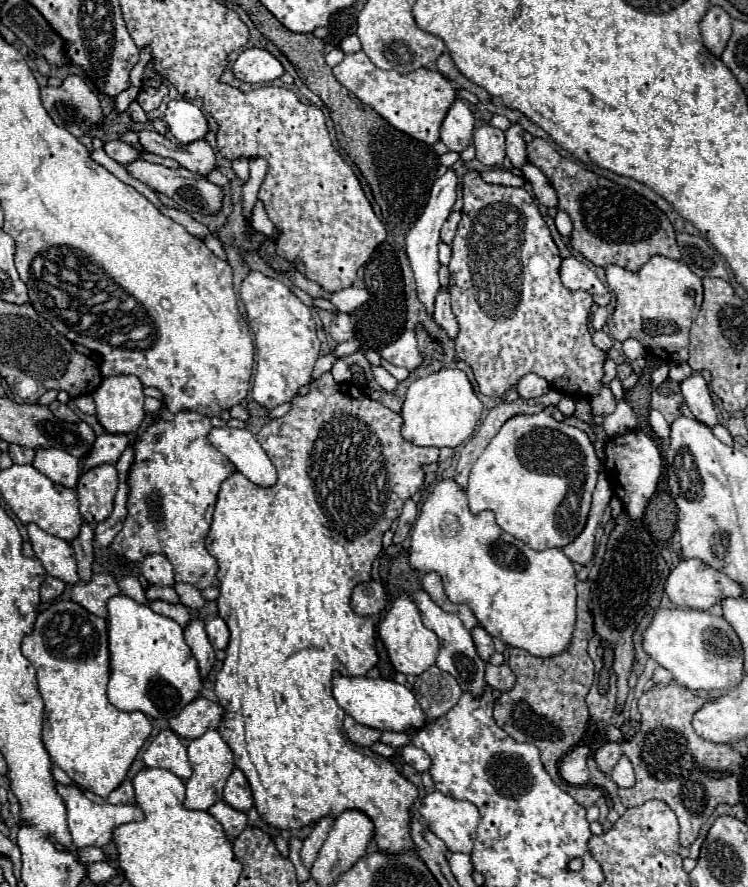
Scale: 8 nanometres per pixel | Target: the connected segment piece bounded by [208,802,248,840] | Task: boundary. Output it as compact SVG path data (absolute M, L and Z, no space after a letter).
M216 802L214 806L208 808L208 814L212 814L224 828L224 834L232 840L236 838L248 824L248 818L244 812L238 812L234 808L230 808L226 802Z

